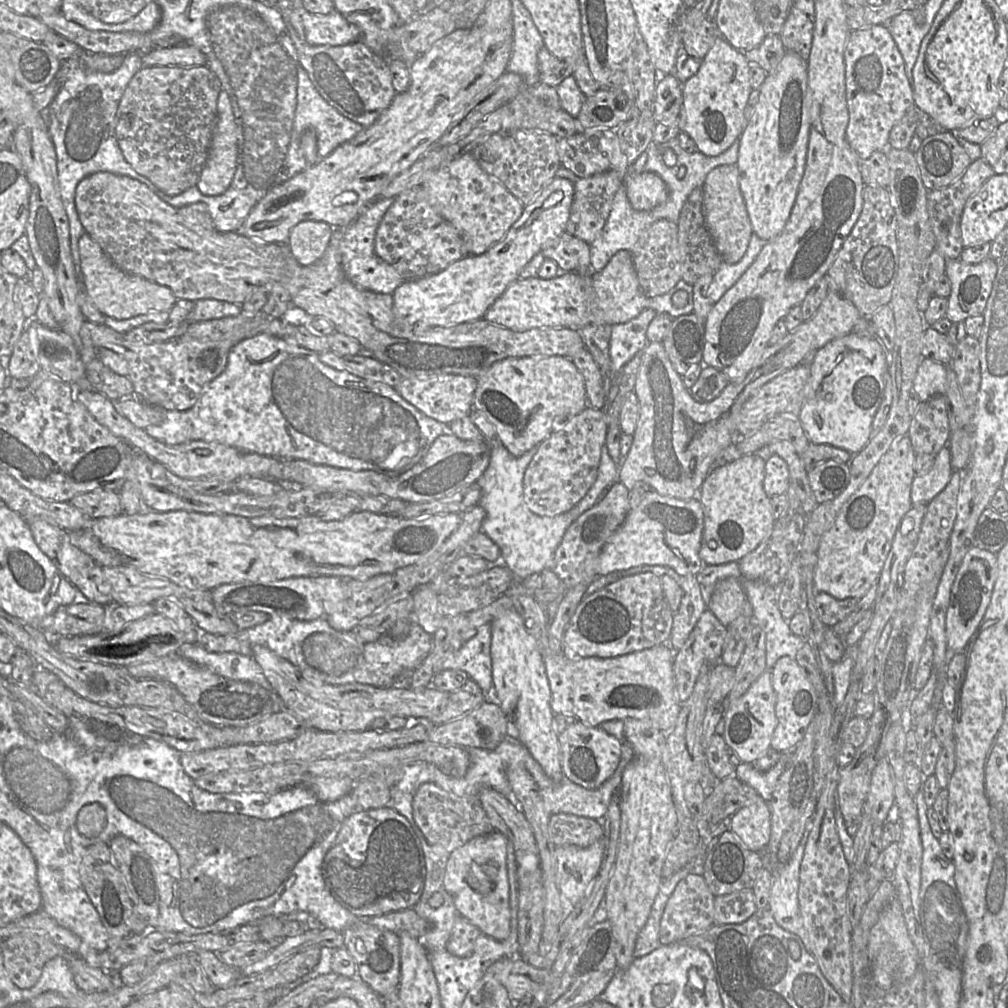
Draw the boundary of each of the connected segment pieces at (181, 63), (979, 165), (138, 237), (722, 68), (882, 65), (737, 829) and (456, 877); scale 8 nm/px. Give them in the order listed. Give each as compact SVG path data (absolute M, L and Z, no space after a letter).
M183 44L175 47L154 49L142 54L143 67L198 67L206 66L205 55L196 47Z
M979 158L972 161L960 179L946 188L927 191L927 212L932 232L935 236L935 249L946 260L958 259L963 249L960 238L960 220L967 200L995 174L992 167Z
M100 171L83 178L77 185L75 190L75 206L79 219L85 228L85 231L99 243L110 259L123 271L141 276L145 279L154 281L158 284L169 287L174 295L179 299L188 299L197 301L204 298L214 298L243 304L256 290L261 288L270 288L273 284L281 284L290 293L292 304L302 308L305 312L313 317L323 317L333 323L335 330L343 333L356 340L362 350L380 362L389 365L396 370L402 378L427 378L438 374L456 374L462 376L478 377L486 371L494 362L508 357L525 357L525 356L563 356L572 359L581 349L584 342L582 340L579 329L575 328L534 328L526 331L513 331L506 327L487 321L485 318L474 320L471 322L461 323L451 327L412 327L399 325L394 313L394 300L391 294L378 293L362 288L358 288L349 281L343 271L340 256L340 240L345 233L346 228L334 228L329 246L320 261L313 265L303 266L293 256L288 244L270 244L258 239L251 239L243 236L237 231L220 232L216 229L212 218L209 214L207 205L204 202L196 202L183 207L175 207L166 203L158 194L146 184L131 178L129 176L117 175L111 172Z
M719 36L701 60L697 73L682 84L682 91L679 128L694 140L699 152L717 156L739 141L745 127L744 110L752 91L749 62L744 52Z
M872 25L864 29L851 30L844 49L846 100L849 122L846 140L859 160L867 159L875 151L885 151L889 134L907 111L914 106L913 91L906 72L905 63L893 37L883 25Z
M763 798L743 807L731 818L731 830L750 850L767 850L772 831L772 812L770 804Z
M496 830L471 839L450 853L443 878L444 889L453 898L458 914L498 941L507 939L511 930L507 843L506 836Z

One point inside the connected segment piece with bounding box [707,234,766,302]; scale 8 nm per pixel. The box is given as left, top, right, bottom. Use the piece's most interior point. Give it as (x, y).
(727, 275)

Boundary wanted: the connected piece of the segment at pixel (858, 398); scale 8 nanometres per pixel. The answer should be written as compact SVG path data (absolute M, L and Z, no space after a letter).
M855 334L834 339L815 351L798 420L812 443L829 444L852 455L872 436L872 421L884 394L884 354L874 337Z

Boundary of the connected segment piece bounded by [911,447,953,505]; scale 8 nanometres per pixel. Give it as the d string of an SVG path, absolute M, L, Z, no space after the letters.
M944 447L935 454L932 468L927 473L914 477L911 485L912 503L927 505L946 487L952 473L951 451Z

